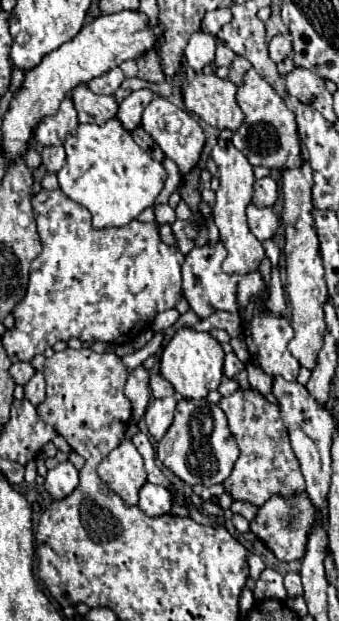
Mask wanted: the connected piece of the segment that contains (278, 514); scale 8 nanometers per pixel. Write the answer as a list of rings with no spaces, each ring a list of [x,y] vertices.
[[[273,495],[265,507],[259,507],[255,521],[251,523],[251,531],[275,553],[277,559],[301,559],[305,555],[307,535],[311,525],[315,523],[315,507],[307,499],[307,495],[295,495],[293,499],[281,499]]]

